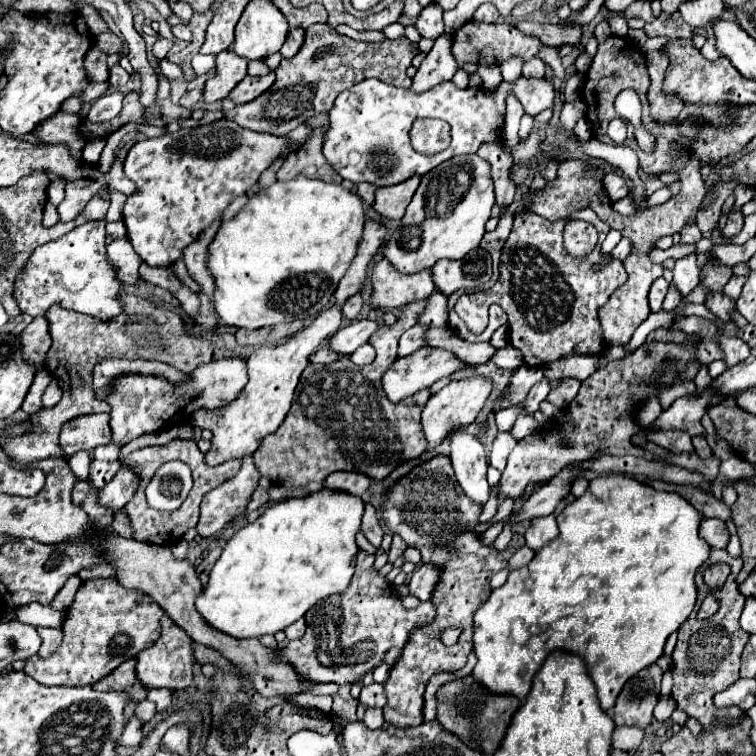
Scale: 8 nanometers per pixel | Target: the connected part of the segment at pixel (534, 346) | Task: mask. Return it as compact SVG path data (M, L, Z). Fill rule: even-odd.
M589 207L575 212L569 219L585 220L599 230L598 245L592 253L586 257L572 257L564 249L564 225L566 221L562 219L560 225L554 225L546 221L544 217L530 215L530 213L518 213L514 219L514 229L502 249L502 259L500 259L500 277L496 285L486 292L466 293L458 299L454 311L458 317L466 323L466 327L472 333L482 333L484 331L484 313L488 313L488 307L492 303L498 303L506 313L508 313L508 327L510 327L510 343L524 353L524 361L530 367L538 367L544 363L552 363L556 359L584 353L584 355L600 355L606 349L606 341L602 335L602 325L598 319L598 309L602 303L608 301L608 297L626 281L626 271L620 259L610 259L608 255L600 255L600 243L606 239L610 227L606 225ZM604 259L606 265L602 271L592 271L592 265L596 261Z

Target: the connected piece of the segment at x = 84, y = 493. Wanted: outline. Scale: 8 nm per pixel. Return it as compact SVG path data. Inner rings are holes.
M78 481L72 489L72 501L74 505L80 505L84 513L88 513L96 525L110 527L112 523L112 513L106 513L102 505L98 505L98 491L90 487L88 481Z

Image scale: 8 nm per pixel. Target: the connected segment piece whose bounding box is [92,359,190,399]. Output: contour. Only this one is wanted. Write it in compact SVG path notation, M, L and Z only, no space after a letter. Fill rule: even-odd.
M102 359L94 365L92 377L94 377L94 393L96 397L104 399L104 393L108 391L108 381L120 375L128 373L152 373L152 375L164 375L168 381L185 383L190 380L189 374L180 373L178 369L172 369L166 363L158 361L144 361L144 359Z

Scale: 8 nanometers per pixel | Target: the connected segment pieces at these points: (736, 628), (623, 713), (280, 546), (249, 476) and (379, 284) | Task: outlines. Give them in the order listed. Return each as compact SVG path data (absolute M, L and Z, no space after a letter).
M712 549L710 553L710 561L718 563L724 561L732 567L730 577L726 579L726 583L718 589L718 595L722 599L720 611L706 621L696 619L696 611L698 607L690 613L690 617L686 619L686 623L680 625L678 629L678 643L674 647L672 653L672 667L670 673L674 677L674 687L672 687L672 697L678 703L678 709L686 711L690 717L696 717L704 729L710 729L710 721L714 721L714 717L742 717L744 713L738 707L726 707L726 709L716 709L714 707L714 695L728 689L734 681L738 681L738 669L740 669L740 655L742 649L748 641L748 633L740 627L738 619L740 613L744 609L746 597L742 597L742 593L738 591L738 585L734 581L734 577L738 575L738 571L742 569L742 559L740 557L732 557L728 551L720 551L720 549Z
M654 663L642 669L624 685L622 693L618 695L618 703L612 709L612 719L618 727L648 727L648 723L652 721L652 709L656 707L660 697L660 679L662 669Z
M320 489L318 493L312 493L310 497L306 499L288 499L288 501L280 501L280 503L274 503L270 505L254 523L248 523L246 527L242 527L224 547L220 559L216 561L216 565L212 567L210 575L208 575L208 585L202 589L202 593L198 595L196 599L196 609L198 613L202 615L202 619L214 627L216 631L220 633L226 633L230 637L236 637L236 639L250 639L250 637L262 637L262 635L274 635L282 629L286 629L288 625L292 625L294 621L298 621L316 601L320 601L322 597L330 597L332 593L340 593L342 589L346 589L346 585L350 583L350 577L354 573L354 557L358 553L358 547L356 547L356 533L360 531L360 517L364 513L364 503L360 497L354 497L354 495L348 495L348 493L330 493L328 489Z
M252 457L242 459L242 467L230 481L208 491L200 505L200 521L196 531L200 537L212 537L234 517L246 513L246 505L258 487L261 475Z
M382 259L372 269L372 301L370 309L398 309L412 301L430 297L434 291L432 273L404 275Z

